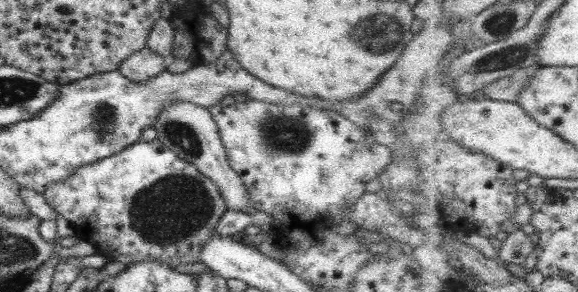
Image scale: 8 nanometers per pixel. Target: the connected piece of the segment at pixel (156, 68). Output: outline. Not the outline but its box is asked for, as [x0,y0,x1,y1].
[116,46,168,83]

